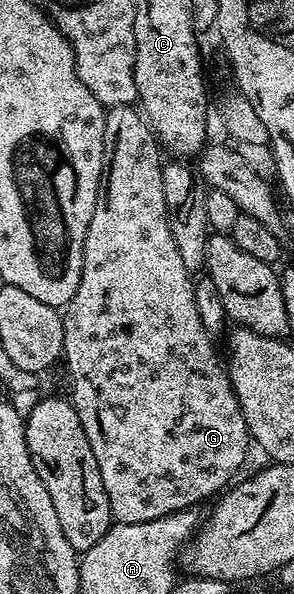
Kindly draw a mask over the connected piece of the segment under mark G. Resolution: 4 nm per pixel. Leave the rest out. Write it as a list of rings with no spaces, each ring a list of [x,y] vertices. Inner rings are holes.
[[[134,105],[112,106],[106,111],[106,116],[103,180],[99,188],[99,199],[93,208],[93,220],[85,236],[81,280],[77,284],[77,292],[73,292],[73,296],[62,311],[62,361],[67,362],[67,374],[71,377],[69,401],[81,420],[81,428],[85,428],[89,448],[93,448],[93,456],[97,456],[97,468],[101,468],[101,484],[105,484],[105,496],[109,496],[112,519],[125,524],[141,524],[145,520],[169,516],[178,510],[198,507],[200,505],[198,502],[211,497],[214,499],[220,492],[226,491],[229,483],[236,477],[234,474],[242,468],[243,461],[247,458],[249,435],[245,416],[231,387],[231,378],[227,374],[226,365],[215,355],[215,346],[211,343],[214,342],[212,335],[208,334],[205,324],[201,324],[201,316],[197,313],[192,275],[185,268],[185,264],[181,264],[177,244],[173,244],[173,232],[169,232],[165,192],[161,188],[164,159],[159,158],[159,154],[161,155],[159,139],[156,138],[155,131],[148,126],[146,117]]]

